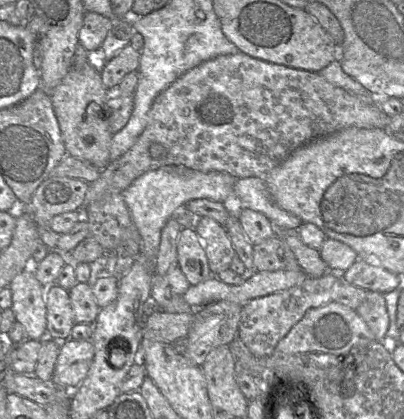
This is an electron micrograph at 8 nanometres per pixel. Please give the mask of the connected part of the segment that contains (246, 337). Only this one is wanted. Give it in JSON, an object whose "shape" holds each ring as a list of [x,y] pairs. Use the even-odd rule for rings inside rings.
{"shape":[[[327,272],[319,278],[308,277],[299,286],[250,300],[241,310],[238,337],[253,355],[257,357],[271,355],[278,342],[309,309],[321,307],[332,301],[332,287],[338,278],[341,278],[339,273]]]}

